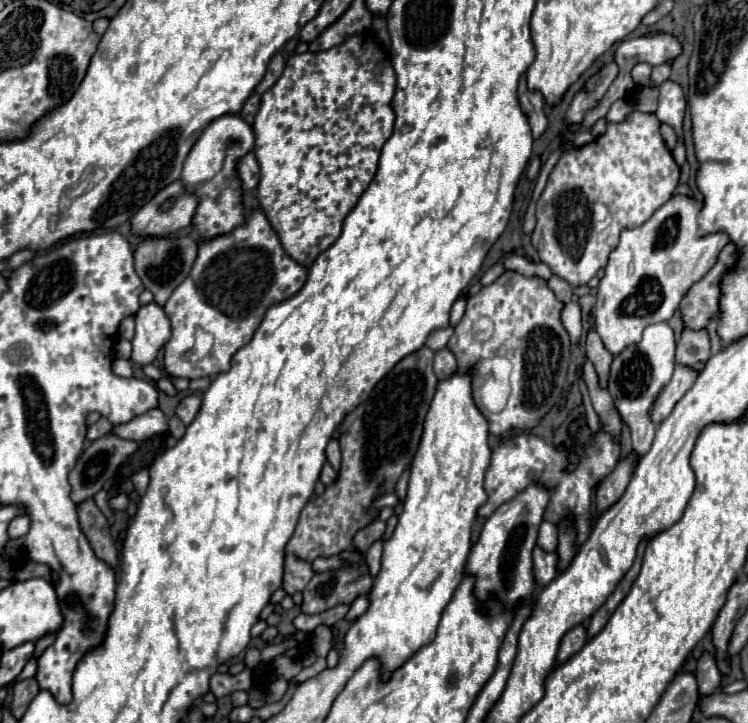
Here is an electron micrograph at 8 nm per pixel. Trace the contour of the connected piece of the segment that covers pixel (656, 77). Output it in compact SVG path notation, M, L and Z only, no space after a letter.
M669 63L662 64L658 67L653 67L650 79L654 84L661 84L664 82L665 76L670 77L671 66Z

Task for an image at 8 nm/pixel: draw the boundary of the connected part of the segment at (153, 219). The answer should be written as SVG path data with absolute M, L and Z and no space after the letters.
M178 179L164 187L132 217L132 231L140 237L158 235L166 237L188 227L194 219L200 199L194 193L188 193L184 183Z

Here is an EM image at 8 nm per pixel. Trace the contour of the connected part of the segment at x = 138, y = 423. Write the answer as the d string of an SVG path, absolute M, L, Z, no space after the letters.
M150 409L144 415L134 417L128 423L114 425L112 435L118 435L118 437L130 439L130 441L144 441L158 433L166 433L166 429L168 429L168 425L166 425L164 413L160 409Z

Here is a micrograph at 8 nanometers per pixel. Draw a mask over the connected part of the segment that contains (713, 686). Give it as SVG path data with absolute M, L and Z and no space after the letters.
M706 651L698 659L696 679L698 679L698 689L704 695L710 695L710 693L720 689L720 671L718 671L716 659L710 653L706 653Z

